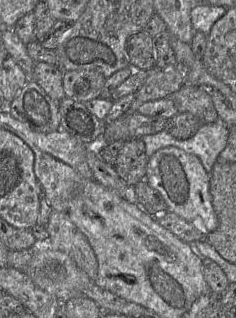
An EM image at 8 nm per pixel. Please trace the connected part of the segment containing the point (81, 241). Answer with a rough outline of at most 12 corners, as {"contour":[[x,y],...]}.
{"contour":[[67,212],[46,225],[52,249],[68,254],[95,282],[98,262]]}

